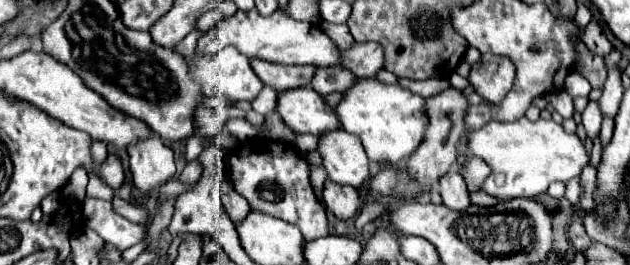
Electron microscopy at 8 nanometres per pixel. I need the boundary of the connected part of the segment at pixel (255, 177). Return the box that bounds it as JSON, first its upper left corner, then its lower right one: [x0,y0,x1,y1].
[230,139,328,241]

